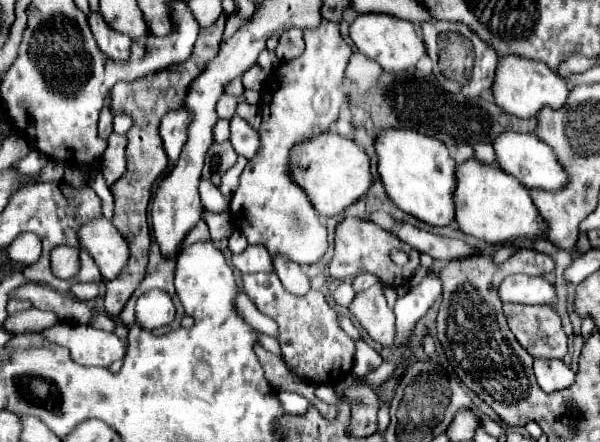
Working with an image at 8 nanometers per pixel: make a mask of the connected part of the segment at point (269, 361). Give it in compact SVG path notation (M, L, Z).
M258 343L254 345L254 351L256 351L258 361L262 363L262 369L264 369L264 373L266 373L266 379L272 383L274 389L298 393L298 395L306 397L324 417L328 417L330 413L334 413L334 417L336 417L338 409L332 407L332 405L326 405L324 401L320 401L320 399L314 395L314 389L316 389L314 383L304 381L302 377L292 375L292 373L288 371L288 367L284 365L284 361L280 359L280 355L274 355L274 353L266 351L266 349L264 349L262 345L258 345Z

